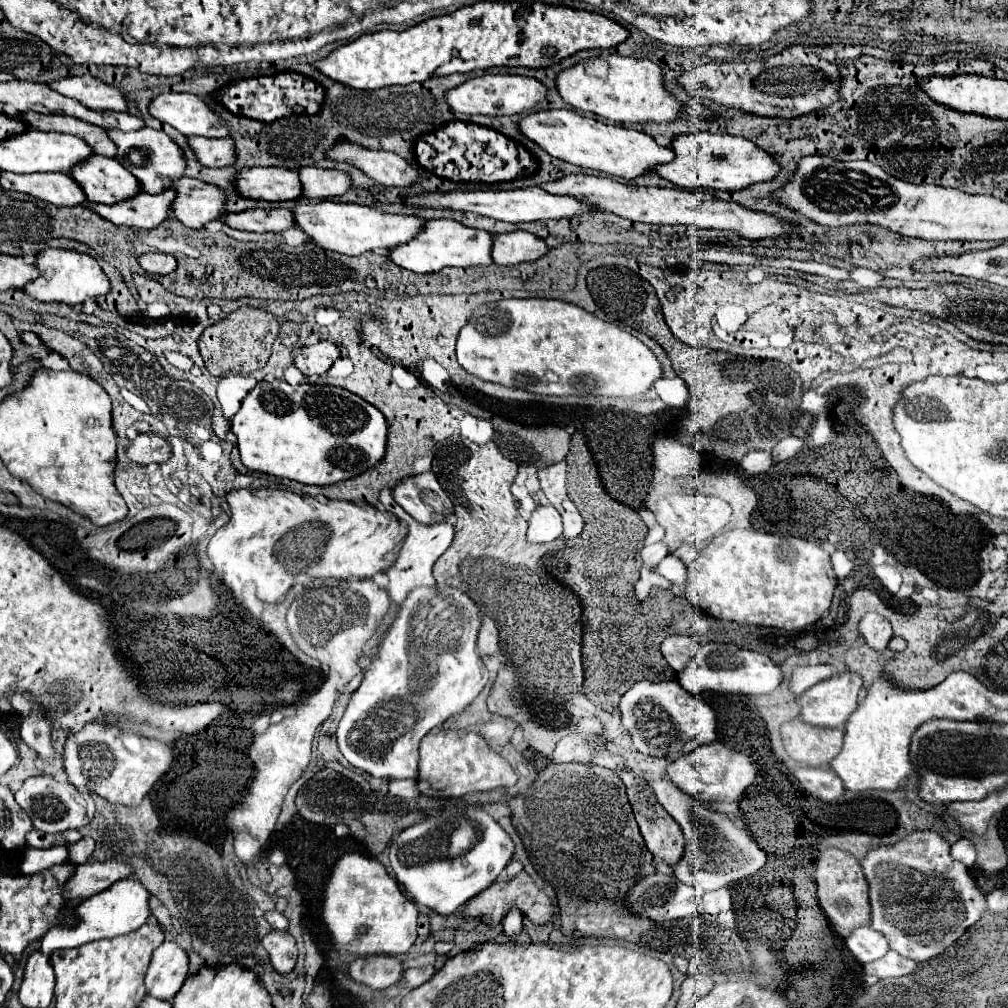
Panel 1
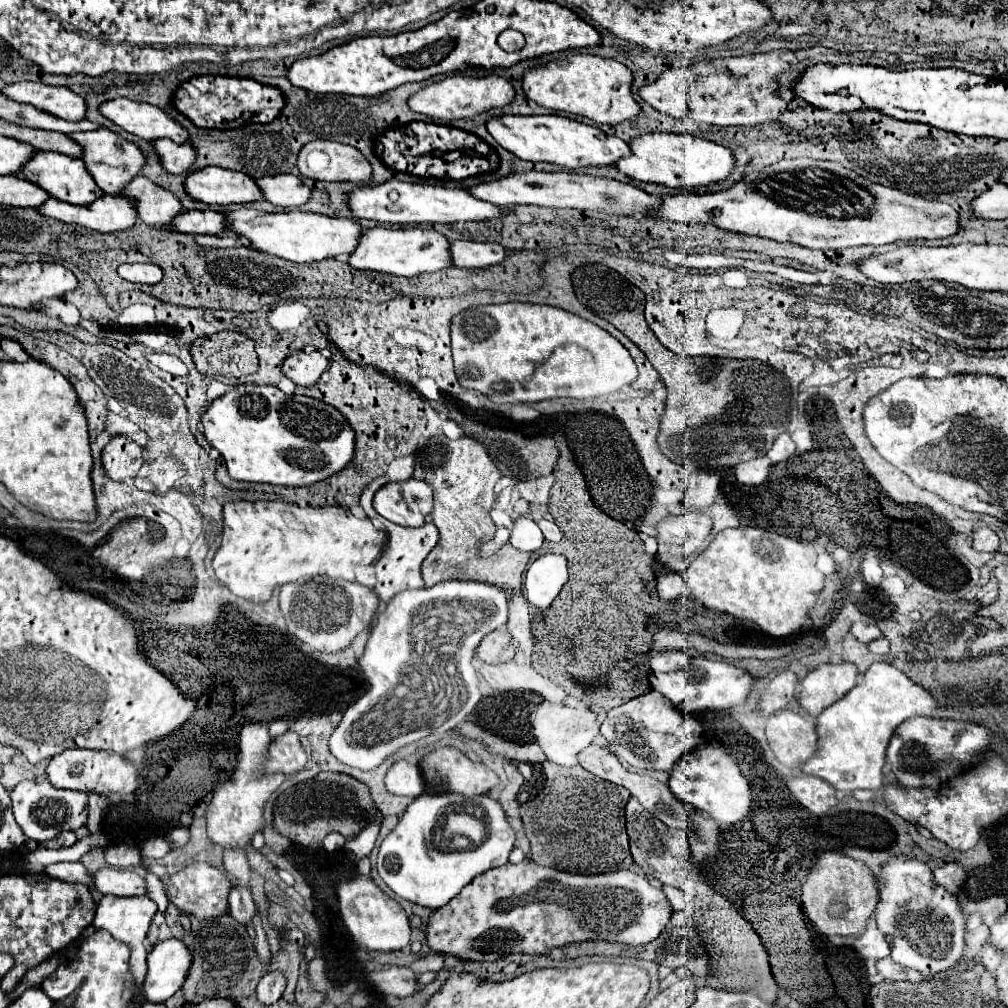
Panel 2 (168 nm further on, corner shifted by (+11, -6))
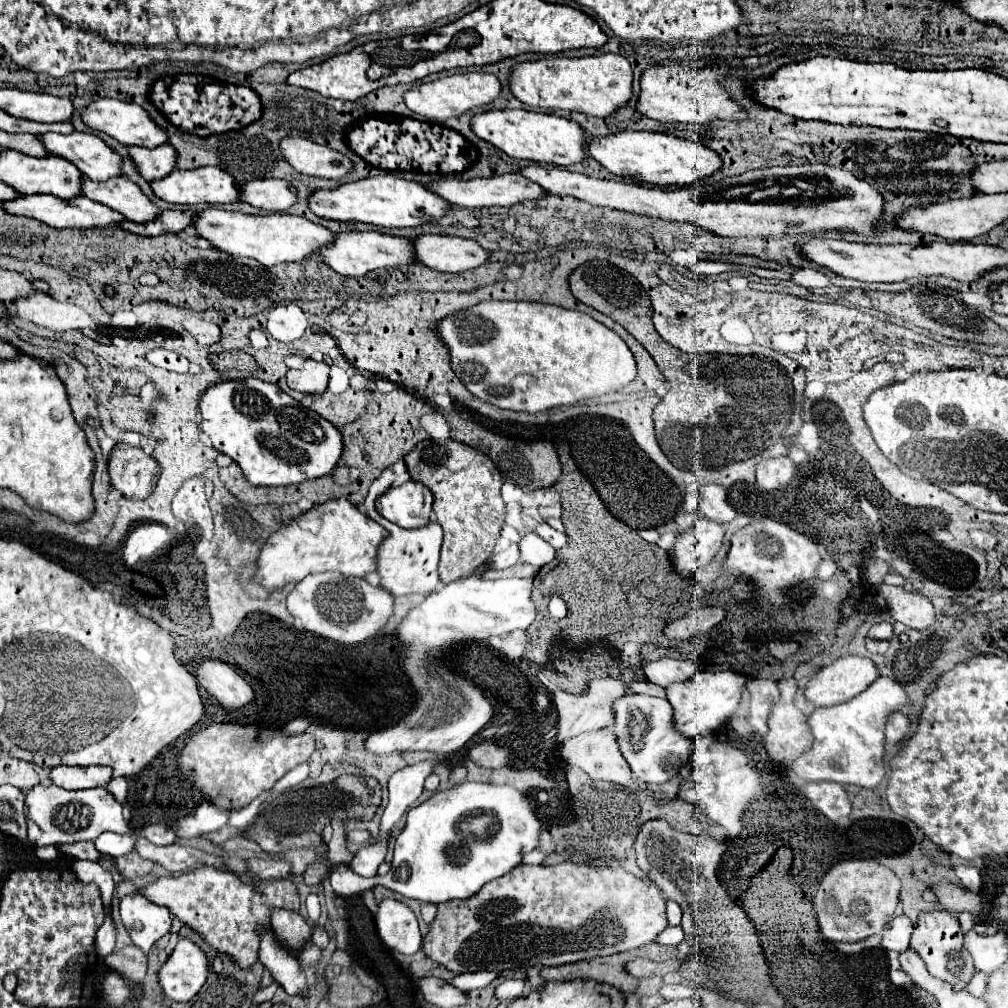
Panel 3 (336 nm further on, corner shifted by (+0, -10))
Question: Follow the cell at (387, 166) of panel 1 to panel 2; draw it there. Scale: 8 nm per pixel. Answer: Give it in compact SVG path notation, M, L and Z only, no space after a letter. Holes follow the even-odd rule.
M332 140L308 142L298 154L298 170L312 180L370 182L372 166L354 146Z

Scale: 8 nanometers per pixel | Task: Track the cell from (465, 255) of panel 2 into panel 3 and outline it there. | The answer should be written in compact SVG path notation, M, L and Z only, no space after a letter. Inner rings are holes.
M425 234L413 242L419 250L419 262L441 272L473 270L483 266L491 256L479 242L455 236Z

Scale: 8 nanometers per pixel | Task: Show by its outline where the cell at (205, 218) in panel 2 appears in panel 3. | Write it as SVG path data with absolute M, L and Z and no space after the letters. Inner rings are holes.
M165 210L155 222L147 222L147 226L133 226L133 222L123 222L123 226L129 232L137 232L143 236L159 236L159 234L177 234L189 226L195 224L195 212L175 212Z

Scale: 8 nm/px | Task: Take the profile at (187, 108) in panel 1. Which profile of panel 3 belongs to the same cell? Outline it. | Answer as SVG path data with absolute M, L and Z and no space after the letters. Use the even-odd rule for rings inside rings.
M97 100L97 102L91 102L85 112L83 112L83 122L93 128L93 130L99 130L99 132L105 132L109 136L113 136L115 140L127 144L127 146L147 146L147 148L155 148L159 144L165 144L169 142L169 136L167 132L147 114L147 110L143 106L137 106L137 104L127 104L127 102L121 102L121 100Z

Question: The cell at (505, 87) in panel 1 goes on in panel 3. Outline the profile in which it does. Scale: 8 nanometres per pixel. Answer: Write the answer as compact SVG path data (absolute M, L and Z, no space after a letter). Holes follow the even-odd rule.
M467 72L467 74L455 74L415 86L413 90L409 90L409 94L405 94L405 104L409 110L423 116L425 120L441 124L447 118L461 116L471 108L491 104L495 98L499 98L499 94L501 94L501 82L497 76L485 72Z

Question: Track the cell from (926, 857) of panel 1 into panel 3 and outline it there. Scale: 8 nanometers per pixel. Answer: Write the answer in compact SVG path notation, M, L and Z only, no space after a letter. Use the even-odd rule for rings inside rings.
M933 910L933 912L923 912L919 916L919 922L913 930L913 936L911 936L911 944L909 944L911 950L915 950L927 970L949 982L949 984L957 984L957 982L969 982L975 974L975 968L973 968L973 956L969 954L969 950L963 946L963 932L961 932L961 924L957 922L957 918L945 910Z

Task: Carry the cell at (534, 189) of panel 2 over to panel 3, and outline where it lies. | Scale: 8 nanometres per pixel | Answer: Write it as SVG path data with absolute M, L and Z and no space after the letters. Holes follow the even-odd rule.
M511 172L511 174L501 174L501 176L493 176L493 178L475 178L475 180L437 180L431 184L425 184L427 188L435 190L439 196L443 196L447 202L455 204L455 206L463 206L463 208L483 208L483 206L515 206L521 204L525 200L539 200L547 196L547 190L543 190L543 186L531 182L529 178Z

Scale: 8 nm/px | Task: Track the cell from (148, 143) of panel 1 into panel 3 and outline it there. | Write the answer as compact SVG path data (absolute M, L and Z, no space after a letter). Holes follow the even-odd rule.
M43 134L41 140L53 156L67 158L87 178L95 182L105 182L121 176L123 158L119 156L119 152L107 146L97 134Z

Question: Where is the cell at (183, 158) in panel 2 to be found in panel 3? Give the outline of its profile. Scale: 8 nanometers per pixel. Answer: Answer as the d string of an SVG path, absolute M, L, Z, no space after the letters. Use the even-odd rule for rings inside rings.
M161 144L155 148L129 148L131 158L135 160L141 176L145 180L161 180L167 178L173 170L177 170L177 152L173 152L173 146Z

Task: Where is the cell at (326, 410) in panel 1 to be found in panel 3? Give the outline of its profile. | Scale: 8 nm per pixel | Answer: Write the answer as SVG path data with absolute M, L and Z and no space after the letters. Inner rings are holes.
M257 378L229 380L211 386L201 396L199 410L201 410L199 426L209 436L213 448L233 458L241 466L247 482L255 486L289 486L289 484L301 484L305 480L317 480L321 476L331 474L343 456L343 436L337 426L321 418L311 408L303 408L295 398L291 398L277 386Z

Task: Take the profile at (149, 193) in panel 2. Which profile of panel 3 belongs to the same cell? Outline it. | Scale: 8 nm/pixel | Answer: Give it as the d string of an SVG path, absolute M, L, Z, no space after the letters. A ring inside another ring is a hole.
M127 176L113 178L111 182L91 182L89 178L85 178L83 186L87 198L121 212L135 224L153 222L161 214L159 206L155 206Z

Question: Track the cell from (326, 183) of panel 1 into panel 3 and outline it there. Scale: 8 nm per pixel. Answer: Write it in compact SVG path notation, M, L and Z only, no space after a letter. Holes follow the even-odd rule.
M255 180L243 182L243 202L269 210L269 212L285 212L297 202L297 192L289 188L287 180Z

